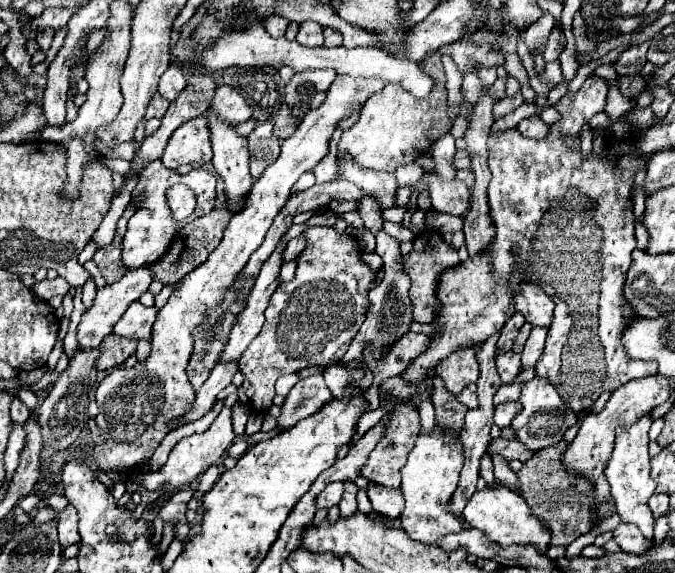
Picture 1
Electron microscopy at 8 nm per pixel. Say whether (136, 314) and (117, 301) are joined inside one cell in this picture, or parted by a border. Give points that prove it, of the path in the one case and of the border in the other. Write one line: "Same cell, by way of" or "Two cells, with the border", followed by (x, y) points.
Two cells, with the border (111, 332), (114, 324), (118, 323), (126, 308), (129, 308), (130, 304), (138, 301)

